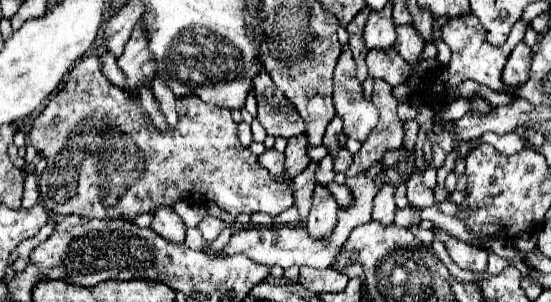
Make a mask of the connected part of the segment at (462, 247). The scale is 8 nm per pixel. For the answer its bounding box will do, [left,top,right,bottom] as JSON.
[436,229,488,271]

